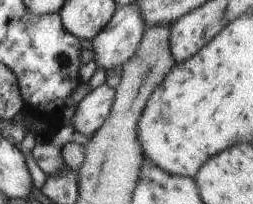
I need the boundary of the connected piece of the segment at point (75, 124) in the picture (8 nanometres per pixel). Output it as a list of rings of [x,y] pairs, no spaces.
[[[106,83],[91,90],[72,109],[74,115],[70,122],[73,130],[84,135],[94,134],[108,120],[108,114],[114,104],[114,96],[116,96],[116,89]]]

